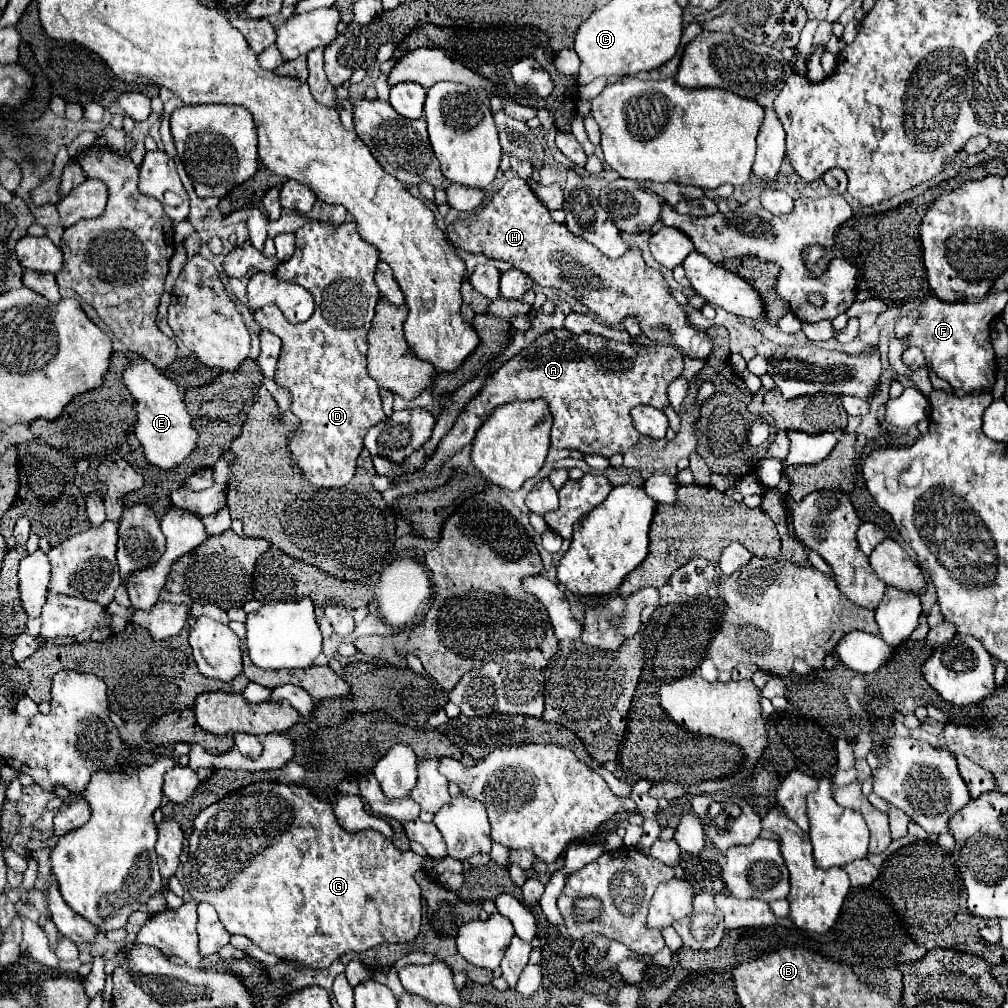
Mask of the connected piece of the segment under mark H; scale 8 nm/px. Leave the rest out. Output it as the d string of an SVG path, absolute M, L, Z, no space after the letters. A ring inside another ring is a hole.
M522 178L508 180L480 214L458 218L446 232L456 248L504 260L524 270L536 284L564 290L596 312L606 324L618 324L626 316L636 316L644 336L654 342L678 346L690 358L704 360L712 352L710 338L688 324L684 306L670 296L662 272L644 262L640 248L634 246L616 260L604 256L598 248L574 236L564 224L554 222Z

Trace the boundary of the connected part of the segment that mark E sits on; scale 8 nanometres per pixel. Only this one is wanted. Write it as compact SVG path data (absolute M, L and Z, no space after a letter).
M142 356L130 362L130 366L124 370L122 382L136 400L138 418L134 433L144 448L146 460L164 470L182 464L182 460L194 450L198 436L192 436L192 418L186 412L186 404L176 384L166 376L162 376L154 368L154 364L150 364Z

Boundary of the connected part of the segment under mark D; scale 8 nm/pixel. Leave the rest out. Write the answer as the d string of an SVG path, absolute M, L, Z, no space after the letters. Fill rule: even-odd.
M308 220L302 228L296 230L296 250L294 254L280 262L280 280L294 282L312 292L316 310L302 322L292 326L280 312L278 306L264 306L254 312L254 320L264 328L276 334L282 340L282 352L278 360L276 384L286 388L292 396L290 412L298 416L300 426L288 438L288 454L292 464L300 474L318 488L338 488L346 486L356 470L356 458L364 448L364 436L374 426L380 424L386 416L382 412L382 402L378 394L378 384L370 378L366 370L366 346L368 346L368 328L374 318L374 306L380 298L378 286L374 284L376 264L380 260L378 248L366 244L358 236L358 228L352 222L342 224L322 224L320 220Z

